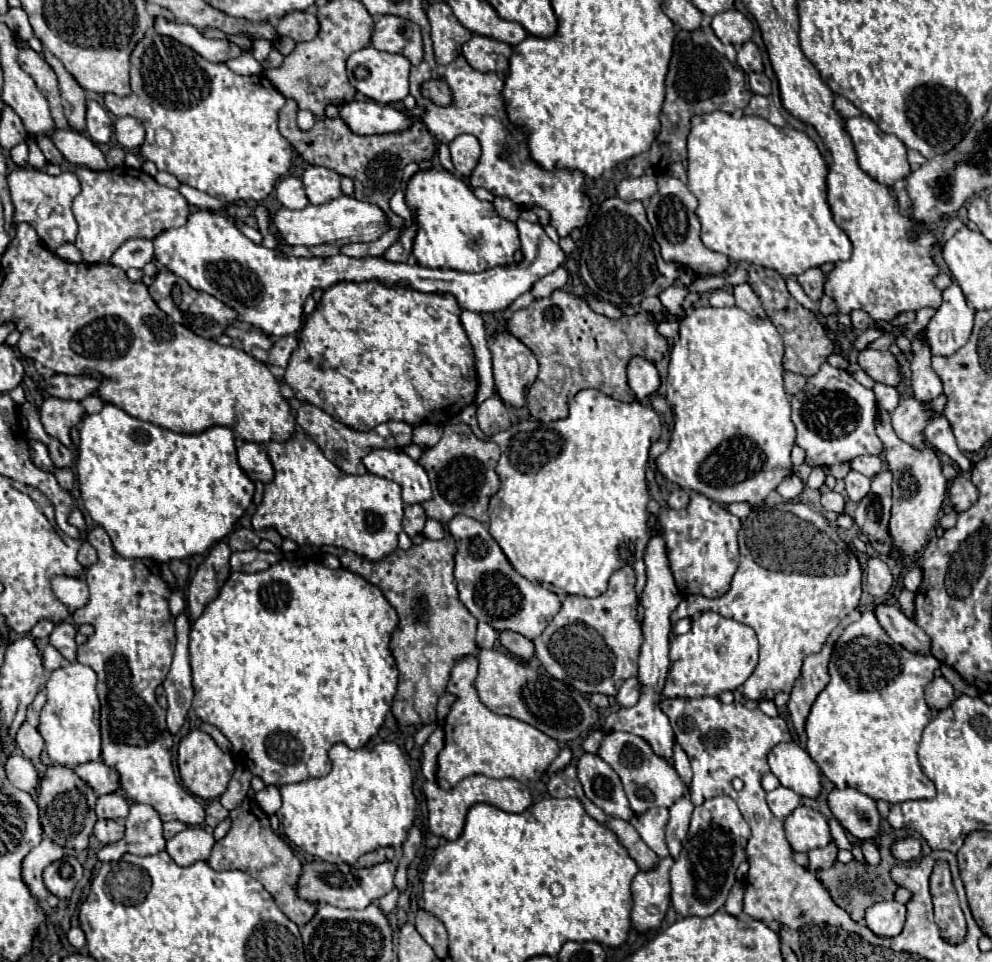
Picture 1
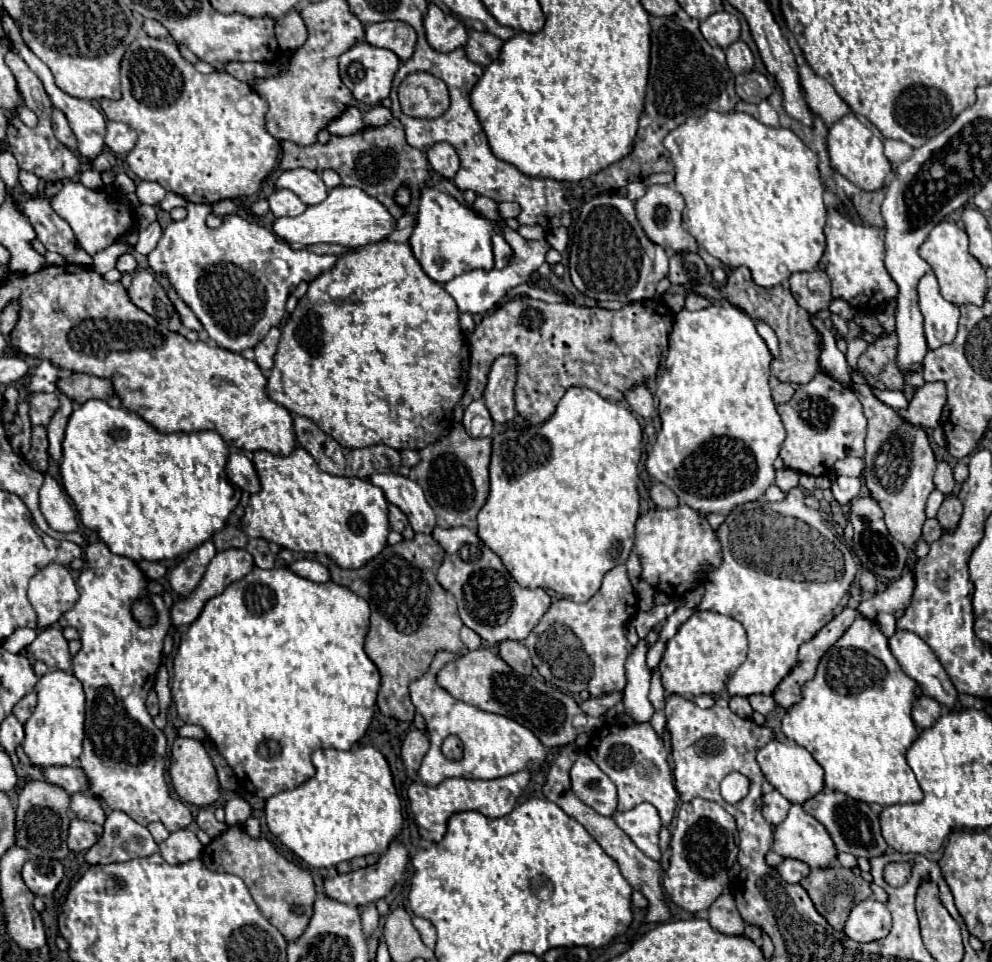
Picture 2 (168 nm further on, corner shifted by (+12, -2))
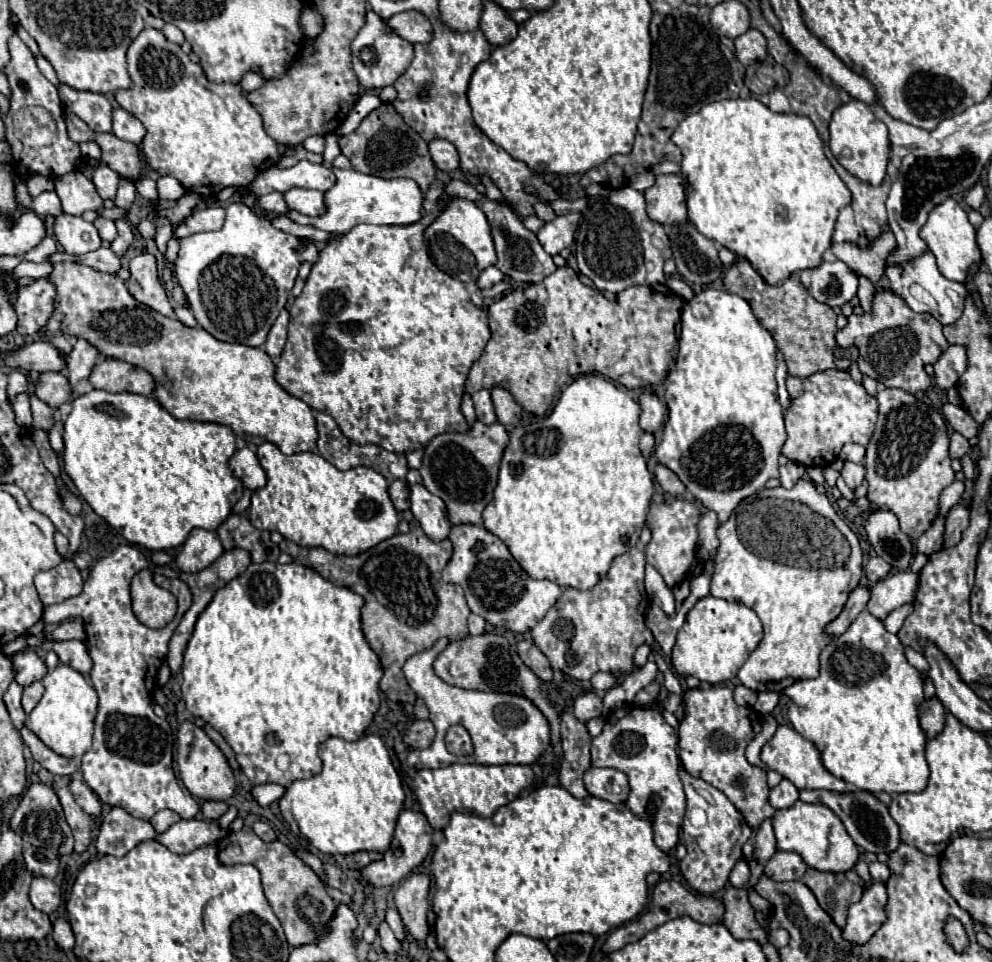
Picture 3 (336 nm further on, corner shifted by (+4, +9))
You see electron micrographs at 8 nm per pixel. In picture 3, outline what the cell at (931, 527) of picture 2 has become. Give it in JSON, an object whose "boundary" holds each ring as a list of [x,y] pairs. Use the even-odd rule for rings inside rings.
{"boundary":[[[939,514],[933,524],[929,526],[927,532],[921,534],[921,538],[917,540],[917,550],[923,554],[931,554],[935,550],[939,550],[943,546],[943,530],[945,530],[945,518]]]}

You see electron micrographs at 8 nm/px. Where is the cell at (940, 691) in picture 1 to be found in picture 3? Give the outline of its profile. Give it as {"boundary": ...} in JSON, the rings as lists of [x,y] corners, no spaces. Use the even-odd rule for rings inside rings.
{"boundary":[[[929,698],[919,706],[919,722],[923,732],[933,738],[945,726],[945,708],[937,698]]]}

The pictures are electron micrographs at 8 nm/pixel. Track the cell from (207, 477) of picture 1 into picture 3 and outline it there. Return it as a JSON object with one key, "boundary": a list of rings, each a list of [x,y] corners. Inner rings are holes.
{"boundary":[[[91,390],[89,394],[77,396],[73,400],[73,410],[65,420],[65,432],[63,432],[63,442],[65,442],[65,450],[63,450],[63,464],[65,464],[65,472],[69,474],[69,478],[73,480],[73,484],[77,486],[77,490],[81,492],[81,496],[87,500],[87,504],[103,518],[107,520],[121,536],[125,536],[131,544],[143,546],[147,550],[169,550],[169,548],[177,548],[181,546],[189,532],[193,528],[205,528],[205,530],[215,530],[233,510],[235,502],[243,496],[243,484],[241,480],[237,480],[233,476],[233,470],[229,468],[229,458],[233,456],[235,448],[235,434],[223,426],[223,424],[215,424],[215,422],[193,422],[193,420],[177,420],[173,418],[169,412],[165,412],[161,408],[161,404],[153,398],[153,396],[141,396],[141,394],[131,394],[131,392],[107,392],[107,390]]]}

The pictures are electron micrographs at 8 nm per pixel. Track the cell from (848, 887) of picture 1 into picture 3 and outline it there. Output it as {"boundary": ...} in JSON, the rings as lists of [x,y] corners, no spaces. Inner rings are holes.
{"boundary":[[[807,868],[801,882],[805,882],[811,888],[821,908],[841,928],[845,926],[847,920],[847,908],[853,902],[861,900],[865,890],[865,880],[855,870],[821,872],[815,868]]]}

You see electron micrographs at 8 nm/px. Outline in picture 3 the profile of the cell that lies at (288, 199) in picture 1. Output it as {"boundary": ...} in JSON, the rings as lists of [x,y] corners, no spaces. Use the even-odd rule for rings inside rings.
{"boundary":[[[291,188],[285,192],[285,202],[289,210],[297,210],[307,216],[319,216],[325,210],[323,192],[309,188]]]}

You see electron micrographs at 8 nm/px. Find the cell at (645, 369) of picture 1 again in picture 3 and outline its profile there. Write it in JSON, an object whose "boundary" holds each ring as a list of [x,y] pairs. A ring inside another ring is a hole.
{"boundary":[[[651,390],[641,392],[639,404],[641,404],[641,410],[643,410],[641,428],[647,430],[647,432],[657,432],[657,428],[663,424],[663,418],[665,418],[665,404]]]}

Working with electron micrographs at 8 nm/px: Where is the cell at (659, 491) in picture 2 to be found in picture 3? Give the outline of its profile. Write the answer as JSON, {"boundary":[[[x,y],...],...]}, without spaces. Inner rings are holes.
{"boundary":[[[657,464],[657,468],[655,468],[655,478],[657,478],[659,486],[661,486],[665,492],[669,492],[671,496],[681,496],[681,494],[685,494],[683,482],[681,482],[669,468],[665,468],[663,464]]]}

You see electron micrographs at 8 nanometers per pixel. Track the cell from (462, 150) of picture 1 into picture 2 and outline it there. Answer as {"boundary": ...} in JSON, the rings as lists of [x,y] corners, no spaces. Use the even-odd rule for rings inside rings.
{"boundary":[[[437,143],[427,151],[427,159],[429,165],[433,167],[433,171],[437,171],[439,175],[453,179],[457,169],[459,169],[459,159],[457,159],[457,151],[453,151],[453,147],[449,147],[449,143]]]}

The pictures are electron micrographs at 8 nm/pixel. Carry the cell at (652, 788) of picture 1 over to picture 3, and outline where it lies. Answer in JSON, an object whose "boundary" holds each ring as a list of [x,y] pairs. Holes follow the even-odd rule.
{"boundary":[[[633,704],[617,708],[605,722],[603,732],[593,740],[591,744],[591,764],[593,766],[607,766],[607,768],[617,768],[621,772],[627,774],[629,778],[629,798],[627,798],[627,806],[631,808],[633,814],[643,816],[647,800],[651,794],[657,794],[663,802],[657,808],[655,816],[653,816],[653,828],[655,828],[655,844],[663,850],[663,852],[671,852],[679,840],[679,828],[681,828],[681,820],[685,814],[685,792],[683,792],[683,784],[679,778],[679,754],[677,754],[677,732],[675,728],[671,728],[663,716],[657,710],[647,710],[647,708],[633,708]]]}

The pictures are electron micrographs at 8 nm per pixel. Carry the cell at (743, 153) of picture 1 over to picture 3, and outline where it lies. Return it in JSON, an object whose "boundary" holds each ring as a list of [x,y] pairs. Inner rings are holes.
{"boundary":[[[755,98],[719,100],[719,102],[703,106],[697,114],[687,116],[677,126],[677,130],[673,132],[671,140],[681,148],[681,154],[683,154],[680,166],[682,176],[687,180],[687,188],[685,188],[685,194],[687,194],[687,214],[689,214],[691,223],[703,236],[719,242],[721,246],[729,248],[731,252],[735,252],[739,256],[745,256],[753,264],[753,268],[757,268],[757,272],[763,276],[763,280],[767,284],[777,284],[777,282],[789,278],[791,272],[805,270],[805,268],[815,268],[817,264],[821,264],[823,252],[831,246],[833,224],[835,224],[835,218],[839,214],[839,208],[851,202],[851,192],[843,184],[843,180],[839,178],[839,174],[835,172],[831,162],[827,160],[827,156],[823,152],[823,142],[819,140],[817,130],[815,130],[813,122],[809,118],[797,116],[797,114],[777,114],[777,112],[771,112],[765,104],[761,104]]]}

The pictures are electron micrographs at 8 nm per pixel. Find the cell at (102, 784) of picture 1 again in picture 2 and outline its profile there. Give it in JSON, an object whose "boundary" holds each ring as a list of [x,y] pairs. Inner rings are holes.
{"boundary":[[[43,767],[43,777],[45,781],[63,787],[69,795],[89,789],[89,781],[79,767]]]}

